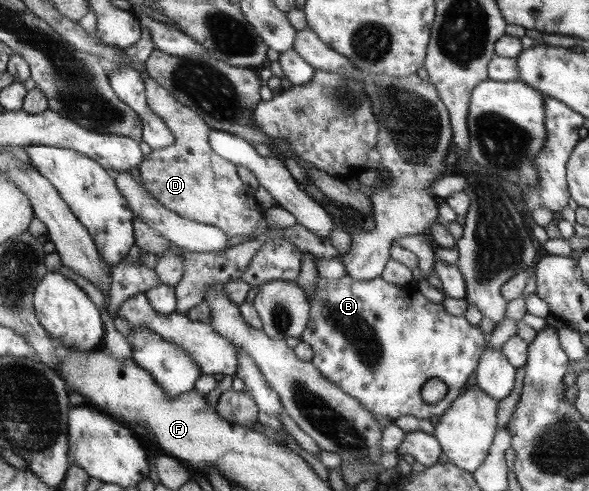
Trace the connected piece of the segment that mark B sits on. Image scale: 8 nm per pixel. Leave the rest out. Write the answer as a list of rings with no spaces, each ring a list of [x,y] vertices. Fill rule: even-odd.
[[[347,275],[337,280],[319,277],[315,290],[314,295],[306,293],[310,321],[300,338],[313,349],[314,355],[310,361],[330,381],[357,397],[374,415],[389,416],[392,422],[405,415],[424,419],[441,416],[459,396],[461,388],[477,368],[481,352],[484,352],[488,342],[479,326],[469,324],[464,316],[448,313],[443,304],[427,300],[414,283],[399,286],[381,277],[353,280]],[[435,377],[447,385],[448,391],[444,398],[430,404],[421,399],[421,387],[426,380]]]

